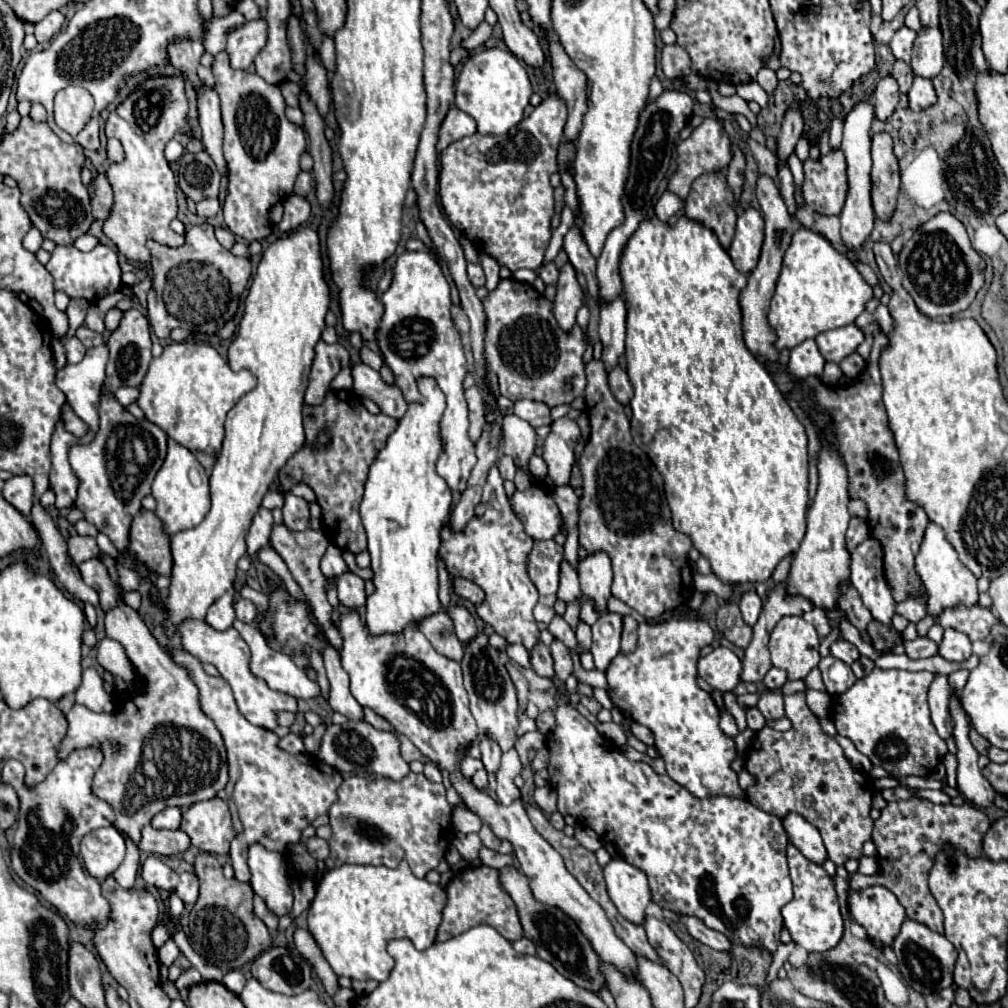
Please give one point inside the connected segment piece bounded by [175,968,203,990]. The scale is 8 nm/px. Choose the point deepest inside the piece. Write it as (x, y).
(189, 977)

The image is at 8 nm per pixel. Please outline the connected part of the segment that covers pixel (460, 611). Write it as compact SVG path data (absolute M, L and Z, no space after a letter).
M453 604L453 606L449 608L449 616L451 616L451 620L453 620L457 638L459 638L463 644L469 642L469 638L473 638L473 634L477 634L473 616L471 616L469 610L463 608L461 604Z

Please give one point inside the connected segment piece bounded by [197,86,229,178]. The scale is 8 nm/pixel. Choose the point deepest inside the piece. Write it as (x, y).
(208, 104)

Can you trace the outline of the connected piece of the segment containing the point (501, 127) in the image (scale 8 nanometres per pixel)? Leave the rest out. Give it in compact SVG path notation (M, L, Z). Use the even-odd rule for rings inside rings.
M487 48L471 54L463 62L455 82L455 106L473 116L479 134L505 134L511 126L519 124L531 94L533 90L525 68L509 50L501 48Z

